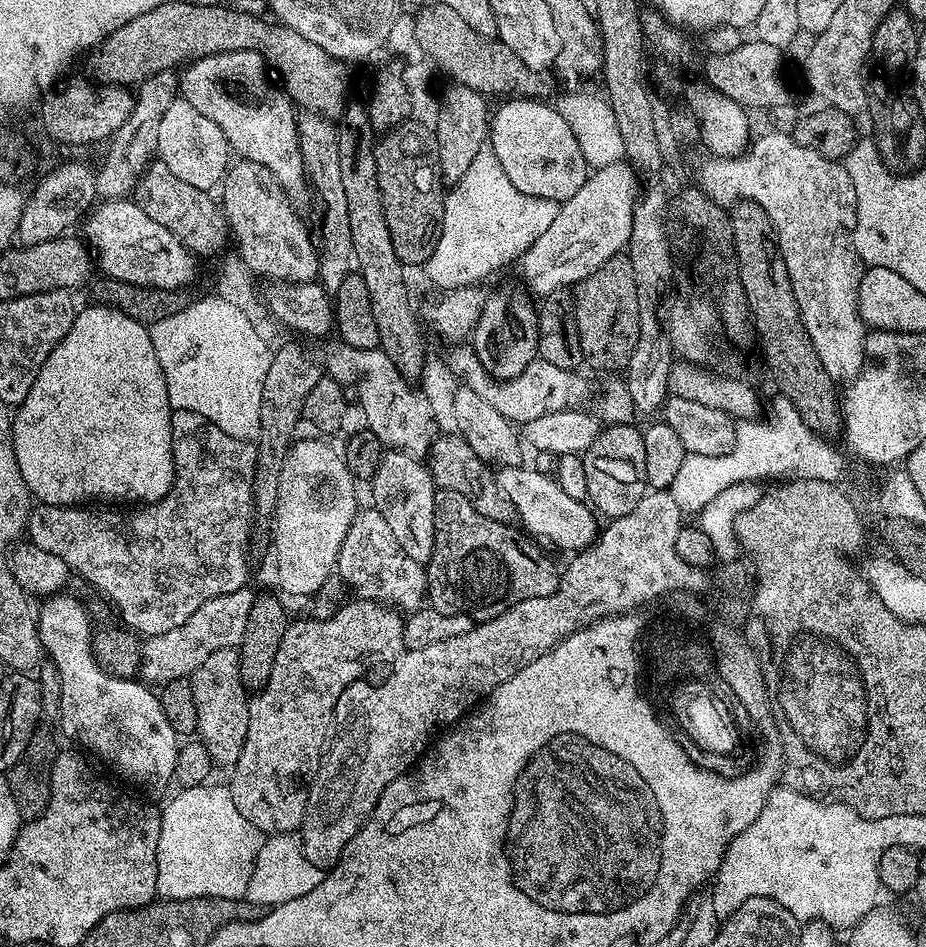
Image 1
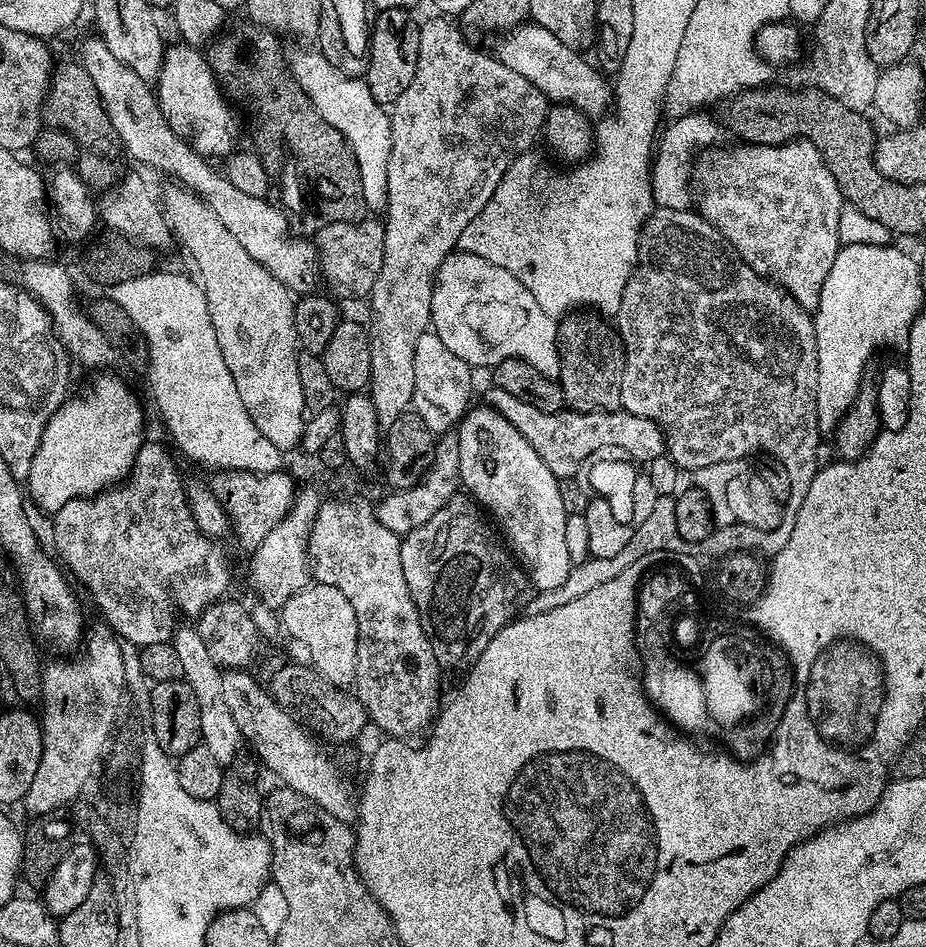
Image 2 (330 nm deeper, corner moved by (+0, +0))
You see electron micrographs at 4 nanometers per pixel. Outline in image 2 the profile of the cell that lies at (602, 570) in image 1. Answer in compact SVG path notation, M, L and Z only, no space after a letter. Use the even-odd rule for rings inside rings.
M657 496L654 511L646 518L646 522L635 525L630 542L615 558L589 558L581 564L573 564L570 574L566 574L566 582L562 586L554 586L554 590L537 591L526 609L527 615L537 616L546 610L554 610L557 606L566 606L566 602L574 602L574 598L582 598L582 594L590 594L598 586L610 582L610 578L618 578L626 566L638 562L646 554L655 552L686 552L690 545L678 534L678 525L674 523L675 499L671 496Z

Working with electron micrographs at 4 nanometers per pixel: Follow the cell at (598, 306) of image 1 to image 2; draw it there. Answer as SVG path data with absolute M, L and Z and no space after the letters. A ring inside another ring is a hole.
M580 310L559 321L556 339L560 346L558 383L564 403L574 412L615 412L620 408L620 376L624 371L624 344L607 319L587 316Z

